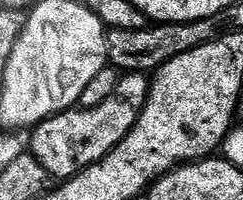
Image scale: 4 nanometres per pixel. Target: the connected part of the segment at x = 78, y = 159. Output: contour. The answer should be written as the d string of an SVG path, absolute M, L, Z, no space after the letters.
M73 107L64 110L40 122L32 133L33 137L29 139L31 155L45 167L52 178L59 181L74 177L80 170L100 161L104 157L103 149L111 151L118 146L115 137L103 137L103 141L99 141L99 117L95 117L93 108Z

